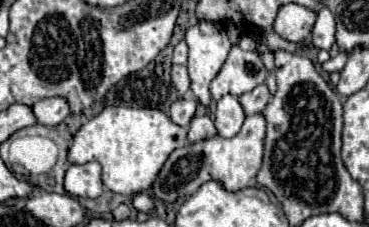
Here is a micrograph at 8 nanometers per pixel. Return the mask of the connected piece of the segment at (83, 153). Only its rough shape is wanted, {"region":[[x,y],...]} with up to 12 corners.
{"region":[[105,107],[69,147],[119,195],[147,191],[187,129],[159,109]]}

